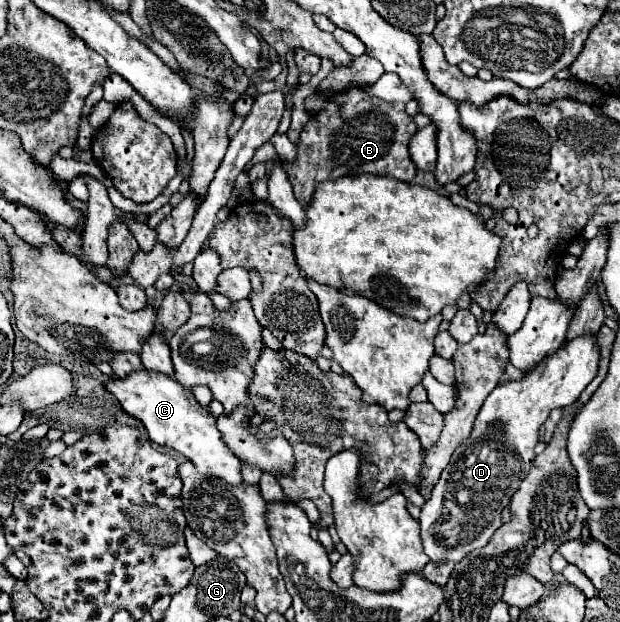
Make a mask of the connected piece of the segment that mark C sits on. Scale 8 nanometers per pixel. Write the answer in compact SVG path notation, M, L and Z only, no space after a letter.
M145 368L127 374L125 378L109 378L105 388L119 400L125 414L137 418L147 428L151 442L169 446L189 458L199 474L223 478L229 484L241 484L241 460L225 446L221 432L217 430L217 422L209 408L201 406L193 392L181 388L179 382L165 374L153 374Z

